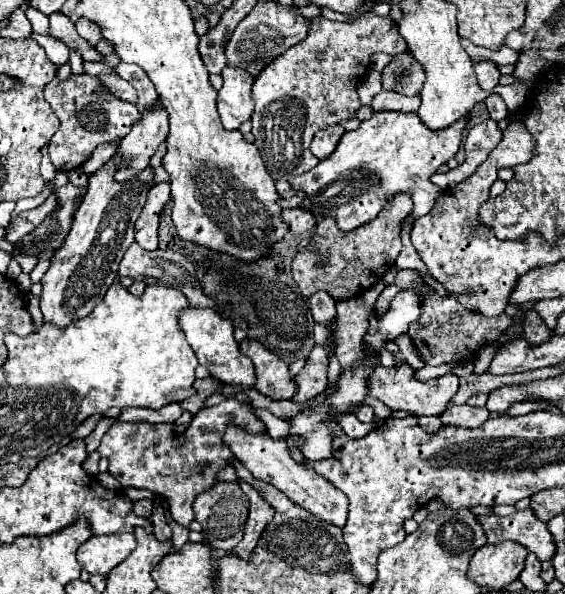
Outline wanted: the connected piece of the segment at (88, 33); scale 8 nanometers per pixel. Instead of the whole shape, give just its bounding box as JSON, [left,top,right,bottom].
[77,19,101,47]

